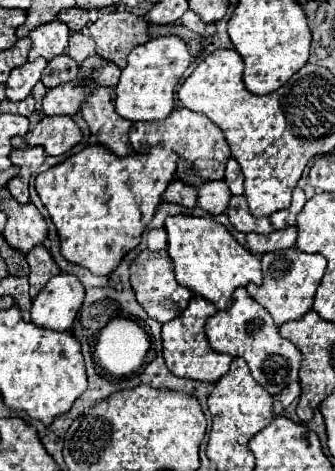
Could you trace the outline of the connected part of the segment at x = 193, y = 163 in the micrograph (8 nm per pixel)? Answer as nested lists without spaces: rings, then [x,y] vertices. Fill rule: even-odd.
[[[176,109],[164,121],[134,123],[130,129],[130,143],[136,153],[148,153],[152,147],[166,147],[168,151],[176,151],[180,155],[178,177],[192,187],[200,187],[214,179],[224,179],[224,167],[230,159],[230,147],[224,141],[220,127],[216,127],[208,117],[190,109]]]

